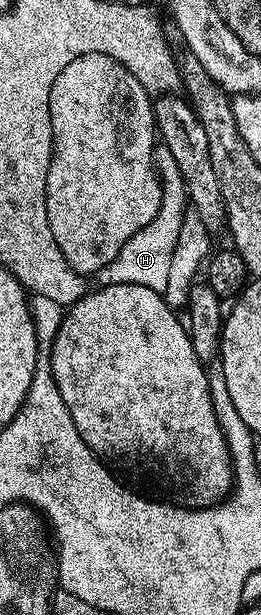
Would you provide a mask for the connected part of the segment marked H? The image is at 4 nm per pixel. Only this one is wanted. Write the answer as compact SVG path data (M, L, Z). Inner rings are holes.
M162 143L156 144L154 155L155 171L159 179L159 186L163 189L161 207L153 219L133 239L129 239L117 251L117 255L103 269L100 269L97 277L103 285L111 284L140 284L142 287L152 288L153 291L162 294L169 283L169 267L173 260L174 248L177 245L177 237L181 232L184 217L189 213L187 188L181 179L181 167L177 167L177 159L173 159L173 151Z

